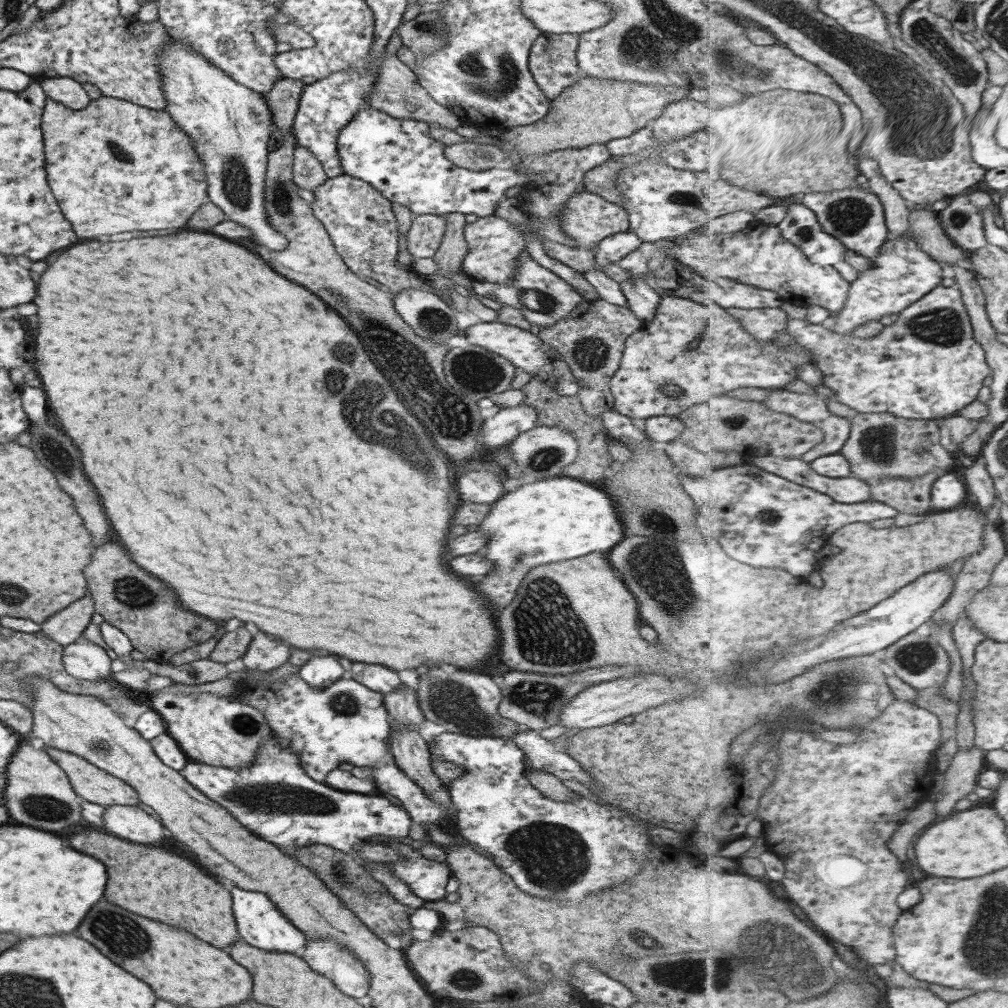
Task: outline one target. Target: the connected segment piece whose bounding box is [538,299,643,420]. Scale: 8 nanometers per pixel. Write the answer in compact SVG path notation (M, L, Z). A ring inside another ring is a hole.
M598 299L583 300L564 319L540 328L540 340L561 354L562 360L577 380L580 388L578 399L588 415L601 420L602 412L615 410L609 382L621 364L625 340L640 329L642 323L627 306L618 306Z

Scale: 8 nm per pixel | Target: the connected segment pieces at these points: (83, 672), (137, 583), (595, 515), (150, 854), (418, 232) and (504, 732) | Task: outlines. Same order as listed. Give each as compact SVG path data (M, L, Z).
M83 637L63 650L66 672L76 679L111 680L111 661L103 647Z
M118 544L98 546L92 562L84 568L84 576L94 598L95 612L130 639L139 657L169 663L171 656L210 640L218 630L216 620L180 608L174 592L170 592L162 580L144 572Z
M563 475L524 484L514 491L508 490L491 505L491 509L484 517L478 519L478 526L478 531L489 534L482 554L484 558L492 560L492 572L486 574L480 582L476 582L476 588L490 602L494 616L500 616L498 610L506 608L514 600L518 584L524 580L526 572L532 570L534 566L558 560L577 559L590 552L608 552L625 538L623 523L617 514L617 504L604 490L603 485L596 486Z
M88 830L76 832L70 838L72 848L98 858L108 868L108 886L104 898L112 904L120 904L138 916L180 926L200 940L214 944L216 948L230 946L238 940L236 922L232 916L232 896L214 878L206 876L192 862L170 854L160 845L140 844L122 839L108 832Z
M419 214L407 232L408 252L412 260L433 258L440 246L446 226L444 215Z
M428 670L418 678L417 701L425 720L435 722L448 733L472 737L502 737L510 740L526 727L498 714L501 690L497 680L470 670L446 672Z

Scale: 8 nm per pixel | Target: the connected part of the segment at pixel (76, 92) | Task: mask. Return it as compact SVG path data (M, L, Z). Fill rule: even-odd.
M45 77L41 79L40 85L47 98L74 110L86 108L91 101L82 83L76 82L73 78Z

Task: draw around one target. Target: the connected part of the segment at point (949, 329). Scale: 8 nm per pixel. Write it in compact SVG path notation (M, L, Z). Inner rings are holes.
M959 286L936 288L925 299L908 307L896 323L885 327L882 334L871 339L834 332L806 319L790 320L788 334L817 356L816 365L825 376L823 384L835 391L836 400L860 413L894 413L916 420L950 418L980 399L986 378L994 372L986 349L975 336L969 308Z

